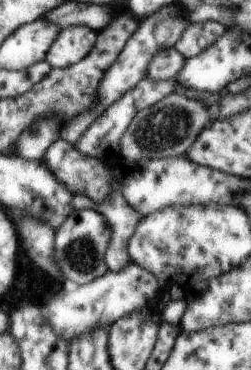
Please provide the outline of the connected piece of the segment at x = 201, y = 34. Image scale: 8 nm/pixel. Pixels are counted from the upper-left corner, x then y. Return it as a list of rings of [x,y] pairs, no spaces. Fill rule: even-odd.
[[[219,21],[193,23],[183,31],[174,48],[185,58],[195,57],[201,51],[205,51],[209,45],[213,45],[226,29],[226,25]]]

